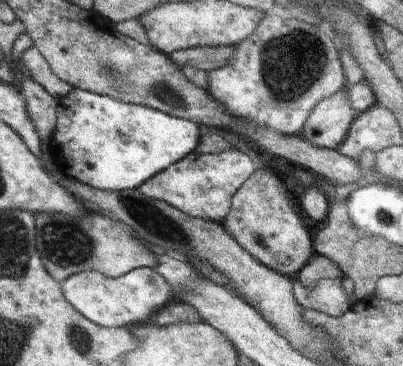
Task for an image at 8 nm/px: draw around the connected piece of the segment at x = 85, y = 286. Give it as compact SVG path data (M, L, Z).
M151 267L136 268L119 278L91 270L68 276L62 284L61 290L65 292L65 298L73 304L73 308L79 314L107 328L134 327L149 323L155 314L159 314L163 306L167 306L177 298L177 288L171 286L157 270Z

